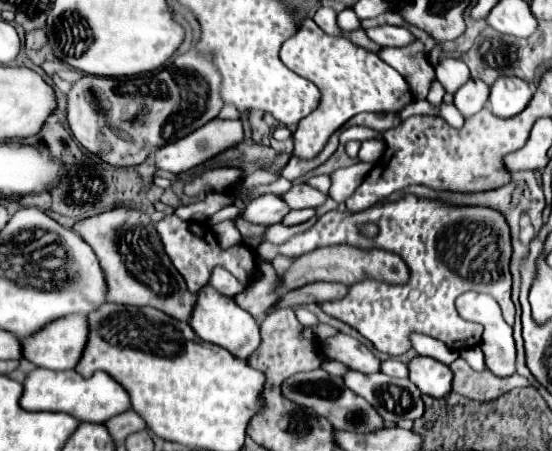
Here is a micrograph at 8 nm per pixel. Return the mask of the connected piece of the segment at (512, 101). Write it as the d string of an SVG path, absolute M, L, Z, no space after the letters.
M499 76L491 86L489 108L499 118L511 118L525 110L533 92L529 84L515 76Z

